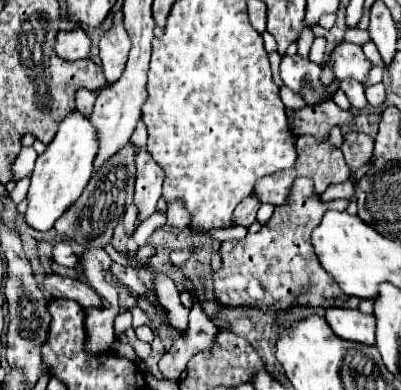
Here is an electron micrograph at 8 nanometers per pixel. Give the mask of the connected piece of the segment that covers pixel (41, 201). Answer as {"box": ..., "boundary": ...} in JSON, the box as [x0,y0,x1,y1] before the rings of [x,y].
{"box":[26,109,100,231],"boundary":[[[74,109],[70,115],[64,117],[54,139],[46,145],[46,151],[38,157],[32,173],[32,183],[28,189],[28,211],[26,211],[26,221],[30,227],[38,231],[52,229],[54,221],[82,195],[94,169],[98,145],[100,145],[98,133],[90,117],[86,117],[78,109]]]}

